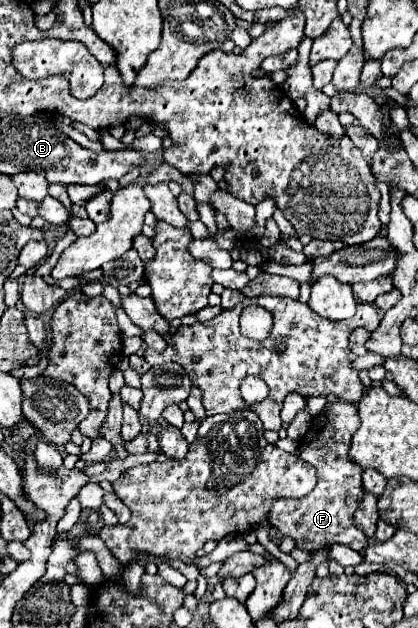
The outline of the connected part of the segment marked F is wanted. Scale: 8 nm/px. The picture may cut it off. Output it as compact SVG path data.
M348 401L326 403L326 407L312 419L310 429L300 441L300 457L316 467L318 483L316 487L298 501L276 499L270 507L268 519L270 525L280 533L294 537L296 547L304 551L318 551L322 547L330 547L334 543L342 543L360 551L368 545L368 539L356 525L352 523L352 515L360 505L364 495L362 489L362 469L350 463L348 459L348 443L360 425L358 409Z

